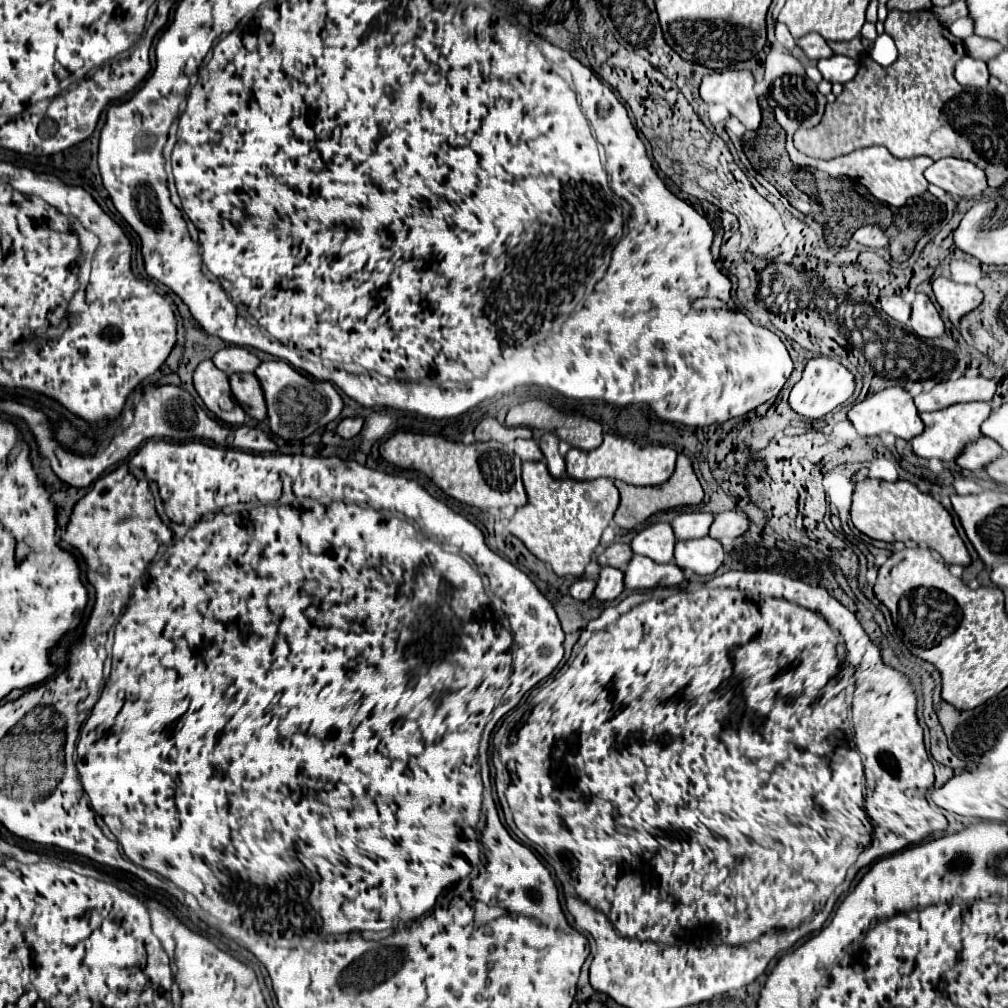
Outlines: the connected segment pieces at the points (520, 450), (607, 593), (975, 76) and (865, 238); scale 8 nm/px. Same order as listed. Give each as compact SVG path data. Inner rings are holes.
M517 439L515 441L515 453L523 459L523 461L541 461L543 453L537 447L537 443L533 439L525 441L525 439Z
M603 567L601 575L597 579L595 597L599 601L615 601L623 593L623 589L625 589L623 571L621 569L613 569L613 567Z
M965 55L955 65L955 79L963 87L967 87L967 85L969 87L985 87L987 79L989 79L989 71L987 71L987 65L983 61Z
M863 225L855 231L853 239L861 245L867 245L867 247L873 247L873 249L881 249L887 245L887 237L885 233L877 227L877 225Z

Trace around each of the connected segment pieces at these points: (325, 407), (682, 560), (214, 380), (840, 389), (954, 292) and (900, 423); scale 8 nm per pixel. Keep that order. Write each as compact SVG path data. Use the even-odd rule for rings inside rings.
M265 361L257 367L255 375L265 391L271 431L285 441L305 439L319 427L335 421L343 411L343 399L331 383L305 377L285 361Z
M713 537L681 539L675 545L675 563L681 569L691 569L699 575L711 575L723 563L723 545Z
M213 361L199 363L193 375L193 385L205 401L207 409L213 411L221 421L229 425L245 423L245 411L241 409L241 405L237 405L237 399L229 389L229 377L221 373L221 369L213 365Z
M817 357L817 359L809 359L809 363L803 369L801 379L793 385L789 393L789 405L795 413L807 419L819 419L827 415L829 411L833 411L835 407L839 407L841 403L845 403L851 397L853 389L855 389L853 375L841 363L829 357Z
M941 277L933 281L933 293L955 329L959 329L961 317L977 309L977 305L981 305L983 301L983 293L975 285L961 285Z
M901 387L883 389L883 391L875 393L875 395L863 399L861 403L855 403L849 409L847 419L851 421L857 435L861 435L861 437L877 437L881 433L891 433L895 437L901 437L901 439L909 441L911 437L915 437L915 435L919 435L923 431L923 421L917 415L917 409L913 405L913 397Z

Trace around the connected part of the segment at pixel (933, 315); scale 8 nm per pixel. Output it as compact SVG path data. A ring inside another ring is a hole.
M917 293L913 301L911 327L921 337L941 337L945 333L939 311L935 309L935 305L931 303L931 299L925 293Z

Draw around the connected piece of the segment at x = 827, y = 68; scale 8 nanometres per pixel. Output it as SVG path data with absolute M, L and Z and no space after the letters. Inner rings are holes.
M835 55L835 57L829 57L829 59L821 59L817 67L819 67L825 81L847 83L857 75L859 61L845 57L845 55Z

